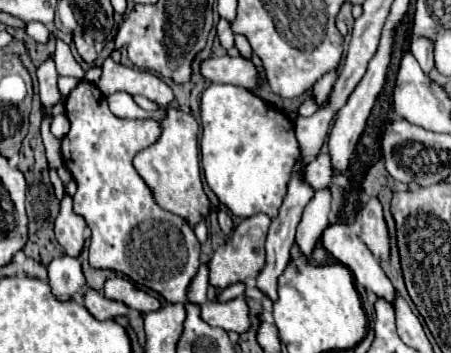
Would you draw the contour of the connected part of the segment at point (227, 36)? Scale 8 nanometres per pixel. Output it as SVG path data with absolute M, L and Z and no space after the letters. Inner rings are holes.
M219 19L219 23L217 23L217 37L219 37L221 47L225 47L225 49L233 47L233 33L229 29L229 21Z

